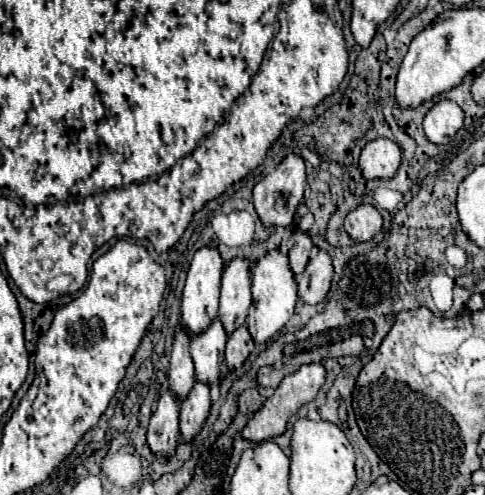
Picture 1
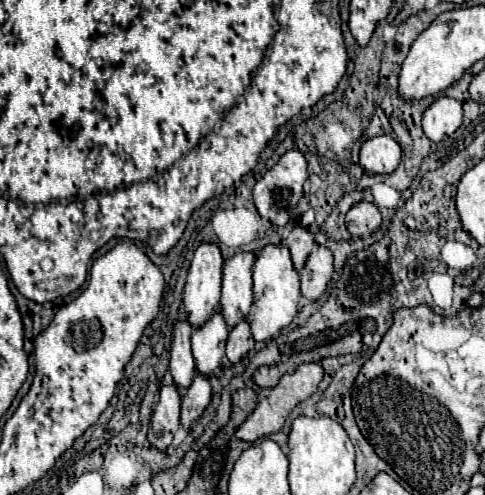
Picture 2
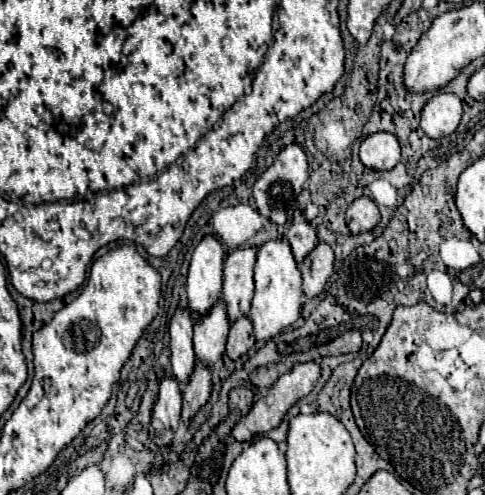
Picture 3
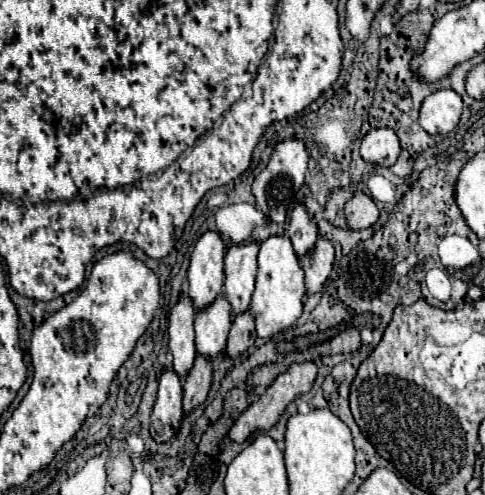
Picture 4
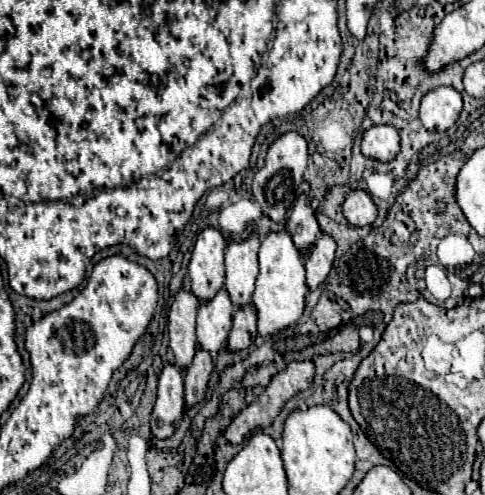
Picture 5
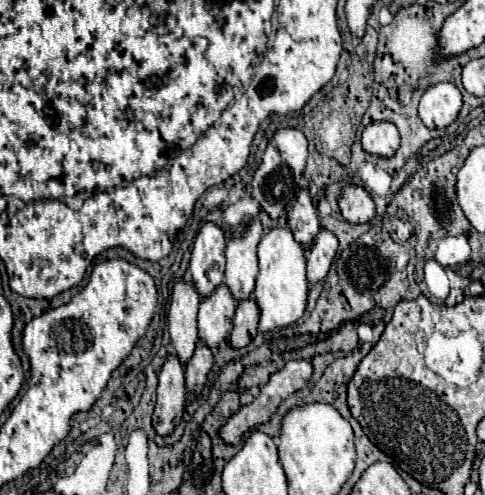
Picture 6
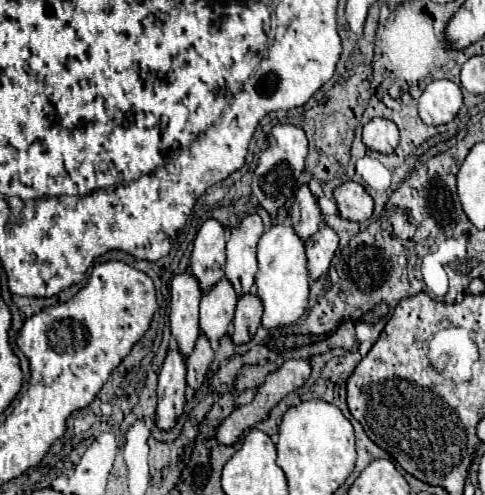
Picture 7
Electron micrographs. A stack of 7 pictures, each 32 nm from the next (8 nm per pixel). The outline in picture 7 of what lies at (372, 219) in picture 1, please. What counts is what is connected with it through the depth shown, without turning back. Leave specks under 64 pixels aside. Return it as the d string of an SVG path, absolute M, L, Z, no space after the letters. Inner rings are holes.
M346 180L340 186L336 186L334 198L336 198L342 218L348 218L354 222L364 222L372 216L374 202L372 202L370 194L364 190L364 186L354 180Z

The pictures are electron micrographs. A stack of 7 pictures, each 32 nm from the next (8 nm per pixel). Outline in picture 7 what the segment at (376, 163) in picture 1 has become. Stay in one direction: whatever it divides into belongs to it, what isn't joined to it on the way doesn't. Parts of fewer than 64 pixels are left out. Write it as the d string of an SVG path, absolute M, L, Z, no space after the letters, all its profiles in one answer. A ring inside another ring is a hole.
M372 118L368 124L364 124L362 140L366 148L390 154L398 146L398 126L388 118Z

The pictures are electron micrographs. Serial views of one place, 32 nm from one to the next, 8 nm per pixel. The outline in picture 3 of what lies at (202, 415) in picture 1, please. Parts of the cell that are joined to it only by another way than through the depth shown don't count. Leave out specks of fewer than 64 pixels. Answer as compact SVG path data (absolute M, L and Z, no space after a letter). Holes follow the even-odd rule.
M196 362L194 372L190 374L188 384L182 386L182 418L190 420L200 406L206 404L212 388L212 374L210 368L202 362Z

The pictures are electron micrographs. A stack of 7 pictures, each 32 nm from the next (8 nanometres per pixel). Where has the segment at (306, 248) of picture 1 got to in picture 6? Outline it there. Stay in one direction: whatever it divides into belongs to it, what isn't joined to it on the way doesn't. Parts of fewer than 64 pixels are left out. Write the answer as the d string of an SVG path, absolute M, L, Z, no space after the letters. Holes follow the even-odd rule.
M302 188L298 192L292 212L288 214L288 224L290 224L296 240L300 240L300 244L310 242L316 236L316 232L320 230L320 214L312 202L308 188Z

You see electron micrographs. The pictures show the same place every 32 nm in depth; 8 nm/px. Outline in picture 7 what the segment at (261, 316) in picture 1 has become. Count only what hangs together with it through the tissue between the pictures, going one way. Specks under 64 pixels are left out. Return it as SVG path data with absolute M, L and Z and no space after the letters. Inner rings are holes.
M290 222L270 226L258 242L258 274L256 294L264 304L262 326L278 328L294 324L308 306L310 296L310 274L306 268L306 246L304 240L294 232Z

